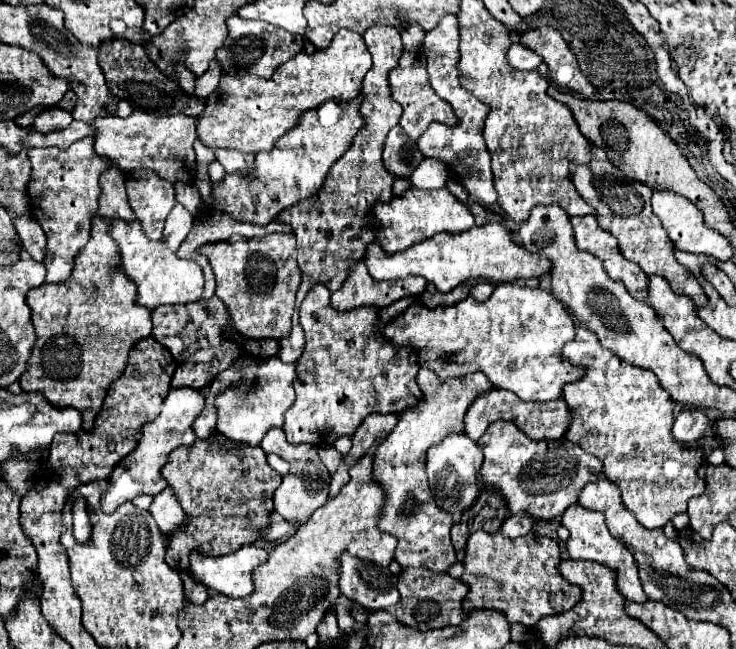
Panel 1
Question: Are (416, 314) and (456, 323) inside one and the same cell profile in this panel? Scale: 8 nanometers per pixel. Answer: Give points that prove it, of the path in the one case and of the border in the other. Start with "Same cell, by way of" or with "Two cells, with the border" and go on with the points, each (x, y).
Same cell, by way of (425, 329)

